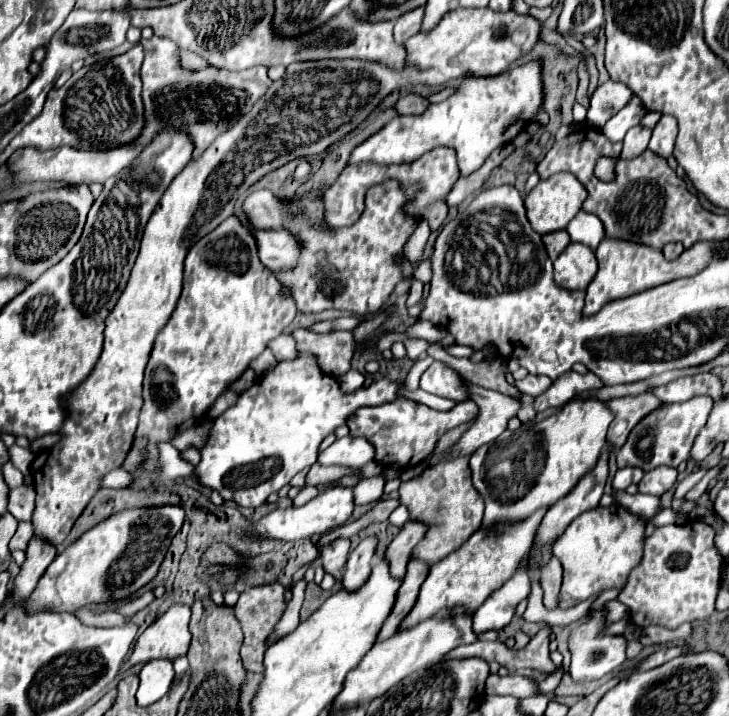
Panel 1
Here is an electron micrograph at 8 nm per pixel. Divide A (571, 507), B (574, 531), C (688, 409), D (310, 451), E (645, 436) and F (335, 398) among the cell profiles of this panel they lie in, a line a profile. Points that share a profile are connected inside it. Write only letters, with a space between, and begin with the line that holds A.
A
B
C E
D F

